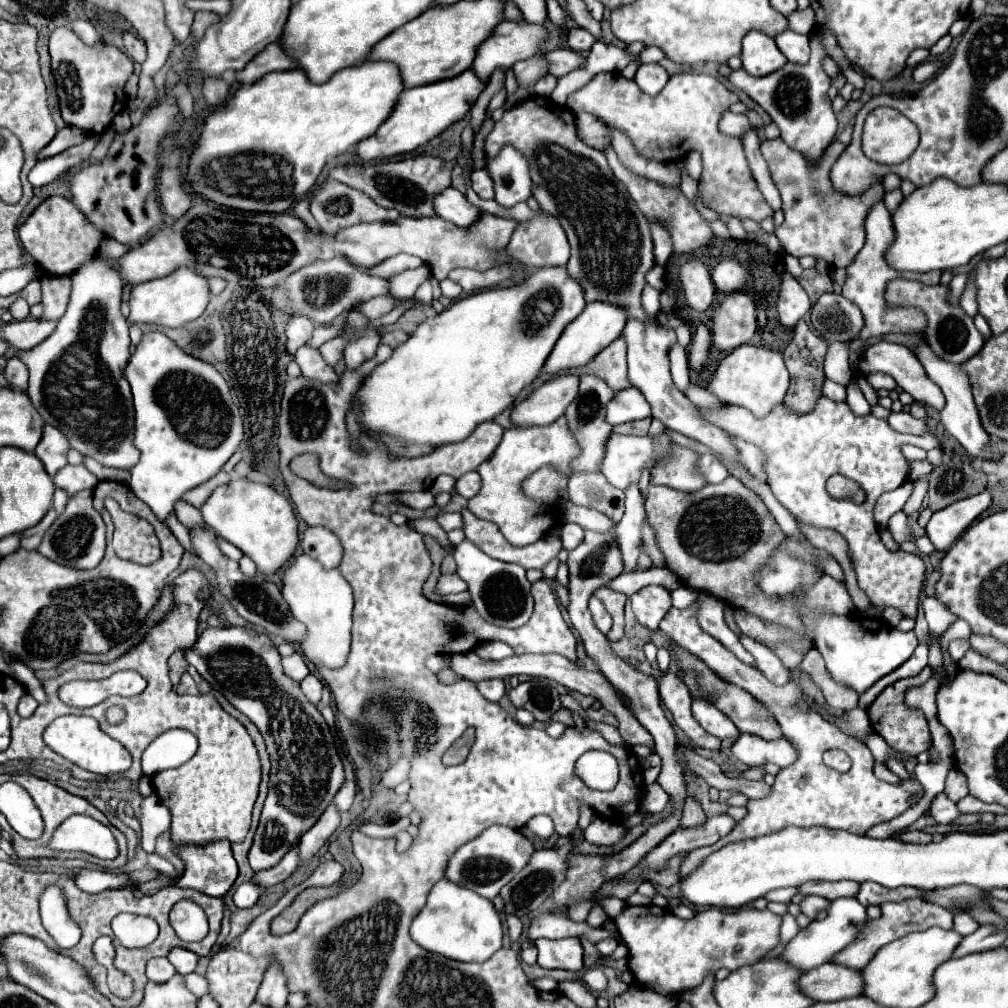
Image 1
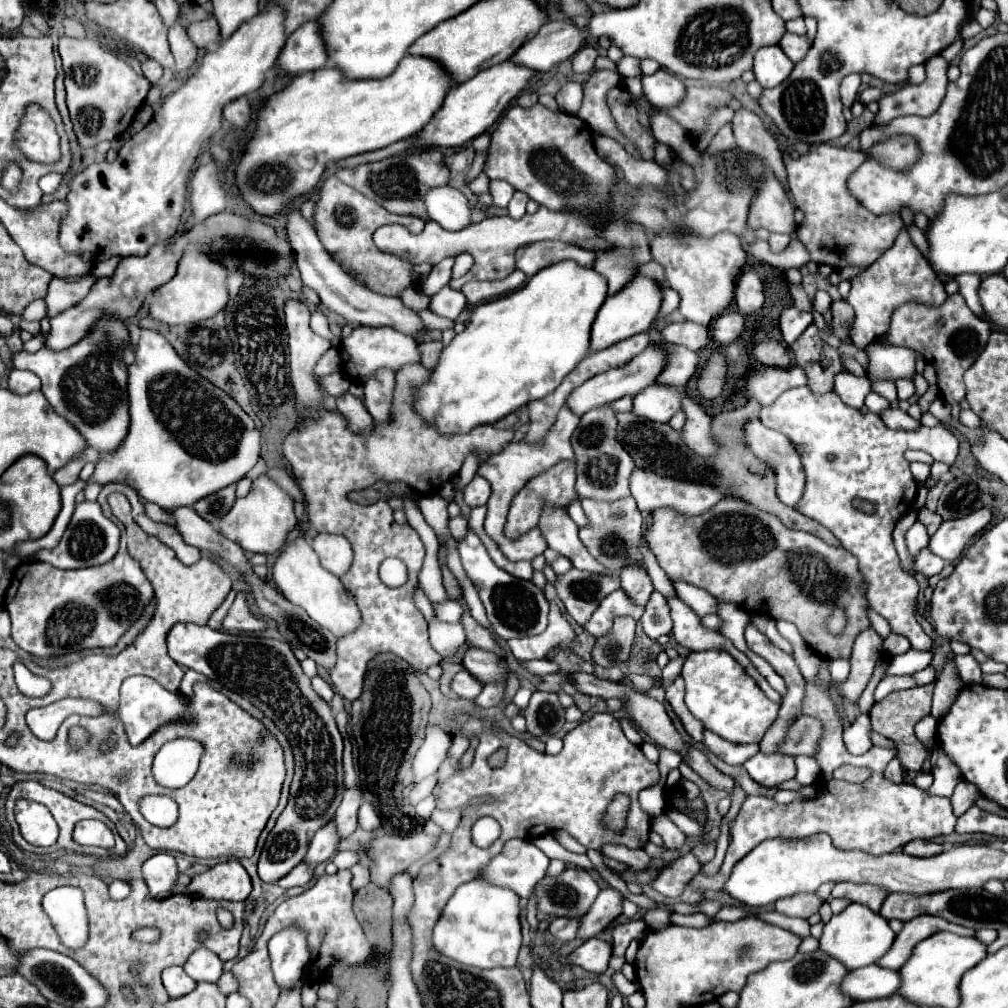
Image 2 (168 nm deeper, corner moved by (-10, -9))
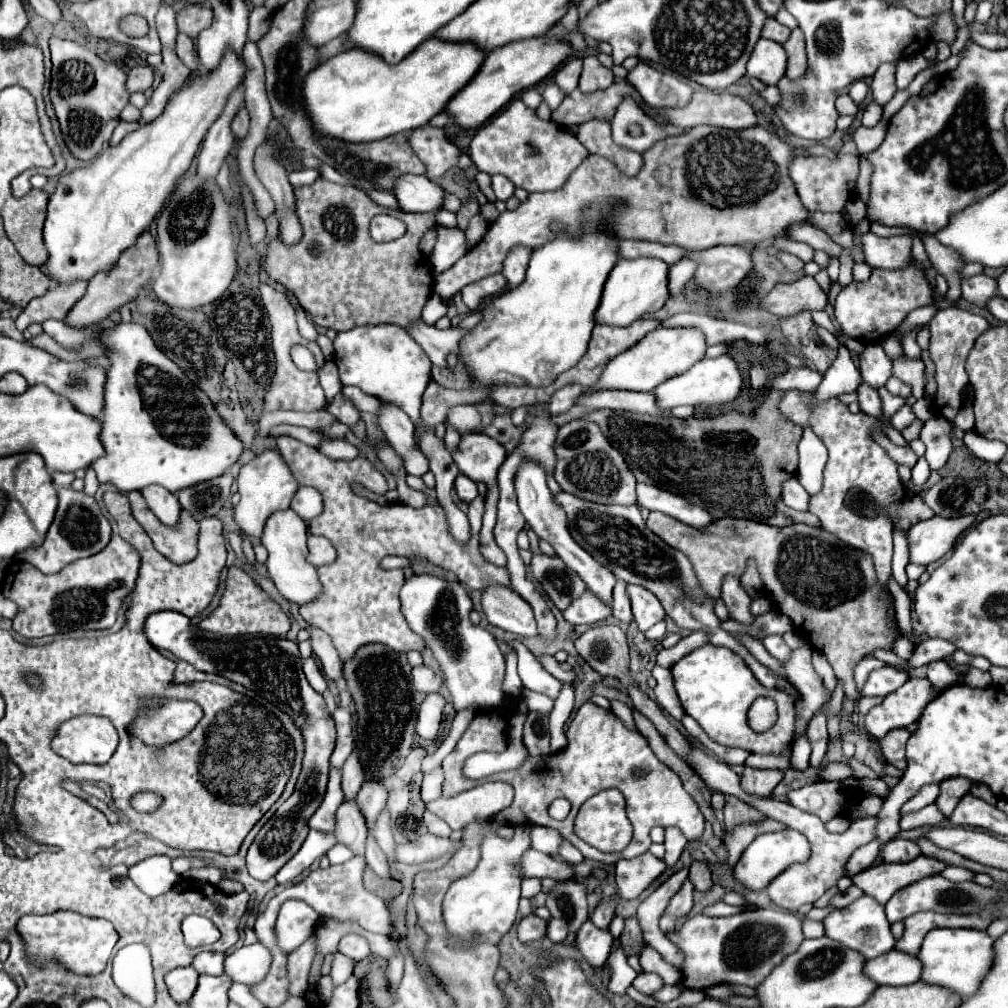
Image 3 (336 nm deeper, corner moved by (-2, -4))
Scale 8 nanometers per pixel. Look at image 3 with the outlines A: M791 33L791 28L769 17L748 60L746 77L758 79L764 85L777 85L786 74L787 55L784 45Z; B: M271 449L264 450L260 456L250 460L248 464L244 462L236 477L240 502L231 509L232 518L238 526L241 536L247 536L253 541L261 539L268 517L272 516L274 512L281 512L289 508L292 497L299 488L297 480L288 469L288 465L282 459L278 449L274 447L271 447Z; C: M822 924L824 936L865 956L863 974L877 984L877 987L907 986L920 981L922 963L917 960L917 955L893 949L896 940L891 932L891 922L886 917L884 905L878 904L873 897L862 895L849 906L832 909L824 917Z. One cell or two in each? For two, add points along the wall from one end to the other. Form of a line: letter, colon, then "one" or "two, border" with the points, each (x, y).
A: two, border (761, 37), (773, 39), (783, 46)
B: one
C: two, border (893, 949), (879, 955), (866, 961)

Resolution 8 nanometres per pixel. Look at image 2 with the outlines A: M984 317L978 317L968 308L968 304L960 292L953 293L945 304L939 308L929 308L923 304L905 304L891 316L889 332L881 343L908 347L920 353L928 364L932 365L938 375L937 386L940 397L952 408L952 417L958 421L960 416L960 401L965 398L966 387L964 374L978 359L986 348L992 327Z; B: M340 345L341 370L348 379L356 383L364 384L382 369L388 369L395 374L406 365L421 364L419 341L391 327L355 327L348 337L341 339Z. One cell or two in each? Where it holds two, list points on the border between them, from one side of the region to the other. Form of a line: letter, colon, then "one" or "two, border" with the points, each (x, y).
A: one
B: one

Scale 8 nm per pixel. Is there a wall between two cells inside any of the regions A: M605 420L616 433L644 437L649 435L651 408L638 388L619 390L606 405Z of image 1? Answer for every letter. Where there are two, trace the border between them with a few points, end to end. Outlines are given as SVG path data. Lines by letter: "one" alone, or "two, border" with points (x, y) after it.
A: two, border (650, 417), (625, 421), (613, 427)

